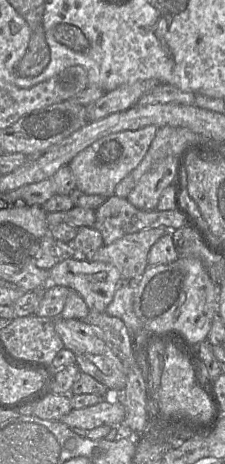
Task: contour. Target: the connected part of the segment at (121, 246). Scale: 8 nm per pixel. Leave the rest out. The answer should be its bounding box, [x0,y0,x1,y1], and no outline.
[85,226,167,280]

